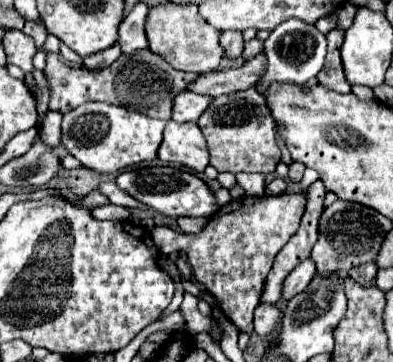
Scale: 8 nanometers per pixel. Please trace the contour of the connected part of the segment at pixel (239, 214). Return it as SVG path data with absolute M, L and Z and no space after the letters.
M278 194L264 198L240 198L220 208L200 234L182 234L166 226L156 226L152 238L162 254L170 254L170 246L184 250L194 278L216 298L224 316L240 330L250 334L252 314L260 302L264 280L272 268L276 254L296 234L306 208L304 194Z

